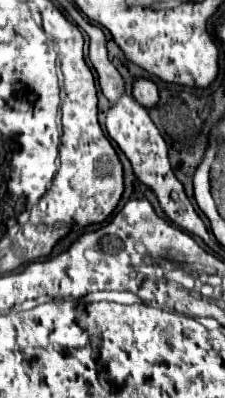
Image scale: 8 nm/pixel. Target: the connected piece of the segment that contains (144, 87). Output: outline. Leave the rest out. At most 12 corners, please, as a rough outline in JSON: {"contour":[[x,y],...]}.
{"contour":[[136,79],[134,99],[152,109],[158,105],[158,89],[150,79]]}

